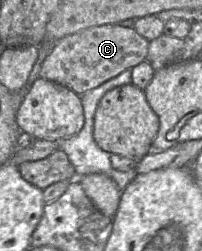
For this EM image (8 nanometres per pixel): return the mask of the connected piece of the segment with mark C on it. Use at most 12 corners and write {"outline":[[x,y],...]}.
{"outline":[[134,28],[59,40],[40,76],[82,95],[146,61]]}

